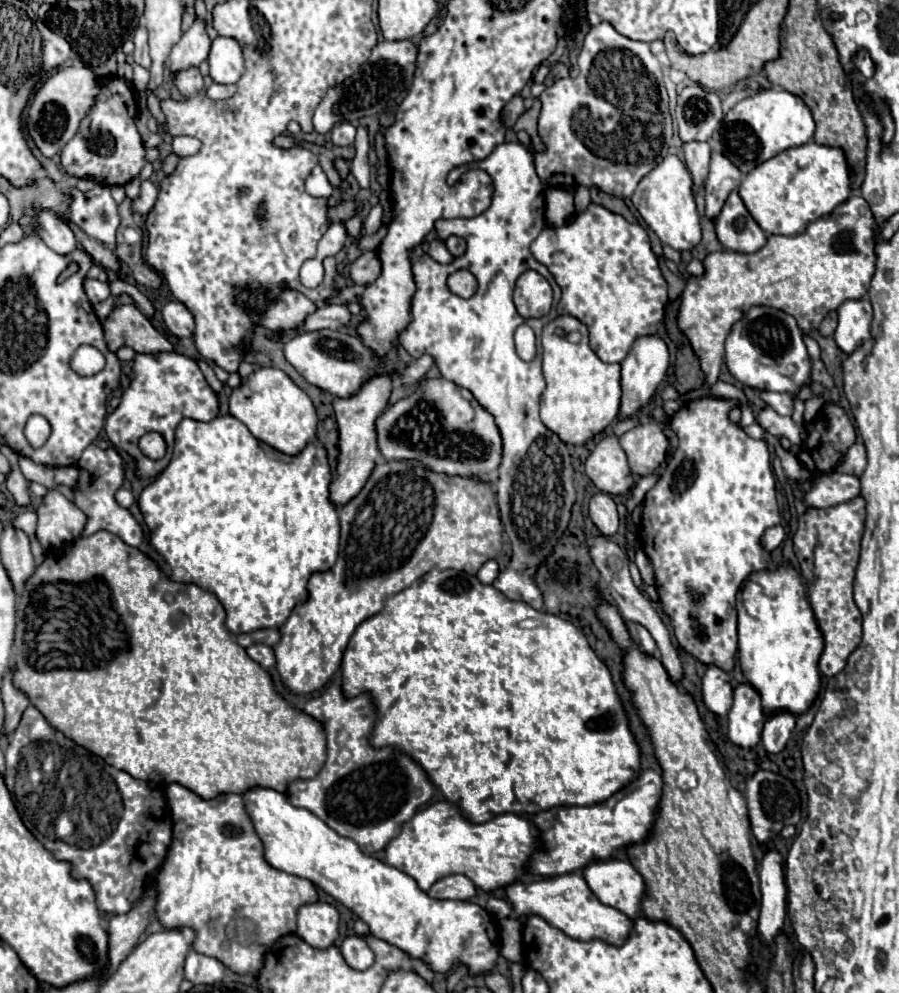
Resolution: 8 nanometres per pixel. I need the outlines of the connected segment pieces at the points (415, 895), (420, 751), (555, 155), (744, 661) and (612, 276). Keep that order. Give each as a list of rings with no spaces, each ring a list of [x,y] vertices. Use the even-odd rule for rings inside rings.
[[[254,786],[242,794],[242,800],[244,800],[246,814],[250,816],[254,830],[264,844],[266,862],[270,866],[274,866],[276,870],[306,878],[314,886],[322,888],[334,900],[338,900],[348,910],[358,914],[368,924],[372,936],[376,936],[384,942],[390,942],[390,944],[398,946],[400,950],[406,950],[412,958],[422,958],[434,972],[440,972],[440,974],[450,972],[452,966],[460,964],[460,962],[470,968],[470,974],[486,974],[496,964],[496,958],[498,958],[498,950],[496,950],[498,924],[484,908],[480,908],[472,902],[430,898],[426,892],[422,892],[418,888],[414,878],[410,878],[408,874],[380,862],[378,858],[364,854],[354,840],[336,834],[318,816],[314,816],[306,808],[292,806],[284,794],[280,794],[272,788]]]
[[[430,570],[426,576],[422,576],[418,582],[414,582],[412,586],[404,588],[402,592],[390,596],[384,604],[384,608],[374,614],[372,618],[368,618],[366,622],[362,622],[358,626],[358,630],[354,632],[354,640],[350,640],[346,652],[344,652],[344,672],[342,672],[342,694],[344,698],[354,698],[354,696],[360,696],[360,694],[370,694],[374,706],[376,706],[376,724],[374,724],[374,730],[370,734],[370,744],[374,748],[386,748],[386,746],[392,746],[392,748],[398,748],[402,750],[404,754],[408,754],[416,764],[420,764],[424,768],[424,772],[428,774],[428,780],[440,788],[440,792],[444,794],[444,798],[448,802],[452,802],[454,806],[460,808],[462,816],[474,824],[480,824],[480,822],[488,822],[492,820],[494,816],[498,814],[504,814],[504,812],[514,812],[514,814],[536,814],[536,812],[542,812],[542,810],[548,810],[548,808],[554,808],[554,806],[586,806],[586,804],[596,804],[596,802],[602,802],[606,798],[610,798],[614,792],[618,792],[624,784],[632,782],[636,776],[638,776],[638,770],[640,770],[640,750],[634,742],[634,736],[630,734],[630,728],[628,728],[628,718],[624,714],[624,708],[620,704],[620,698],[616,694],[616,688],[610,680],[610,672],[608,668],[604,666],[604,662],[598,660],[598,656],[594,654],[594,650],[588,646],[586,642],[586,636],[570,622],[554,616],[554,614],[546,614],[546,612],[540,612],[540,610],[534,610],[532,606],[526,606],[526,602],[518,602],[518,600],[510,600],[506,598],[500,590],[496,590],[494,586],[486,586],[482,582],[478,582],[476,576],[468,576],[464,572],[458,572],[458,570]]]
[[[600,22],[600,24],[596,24],[596,26],[592,26],[590,28],[590,32],[586,34],[586,40],[584,40],[584,48],[582,48],[582,52],[580,52],[580,56],[578,56],[578,66],[580,66],[580,74],[578,74],[578,78],[562,78],[562,80],[556,80],[550,88],[546,88],[544,92],[542,92],[542,96],[540,96],[540,100],[542,100],[542,112],[540,112],[540,118],[538,118],[538,134],[540,134],[540,138],[542,138],[542,142],[546,144],[546,154],[536,154],[534,150],[532,150],[532,154],[534,154],[534,158],[536,158],[536,172],[538,172],[538,178],[542,180],[542,184],[544,186],[576,186],[576,184],[584,184],[584,186],[598,186],[600,190],[604,190],[604,192],[608,192],[608,194],[614,194],[614,196],[618,196],[618,198],[630,198],[632,194],[634,194],[634,190],[636,190],[636,186],[638,186],[638,182],[648,174],[648,172],[652,172],[666,156],[668,156],[668,152],[670,152],[670,146],[672,146],[672,118],[670,118],[670,112],[668,112],[668,94],[666,94],[666,90],[662,88],[662,68],[660,68],[660,62],[656,60],[656,56],[650,52],[650,46],[646,44],[646,42],[636,42],[636,40],[630,40],[630,38],[626,38],[626,36],[622,36],[622,34],[618,34],[616,30],[614,30],[614,26],[610,26],[608,22]]]
[[[792,566],[776,570],[754,572],[742,590],[738,592],[738,660],[746,676],[746,682],[760,694],[762,710],[766,716],[774,716],[782,710],[790,714],[804,714],[812,706],[820,690],[818,658],[822,654],[822,634],[818,630],[814,612],[810,610],[804,586]]]
[[[592,202],[584,212],[576,214],[572,222],[560,228],[544,228],[542,234],[532,242],[530,252],[550,270],[556,284],[562,288],[558,314],[574,316],[588,326],[590,348],[600,360],[622,362],[634,340],[642,334],[654,334],[658,324],[664,320],[668,306],[668,284],[660,272],[658,258],[650,248],[646,230],[638,224],[630,224],[626,218],[610,212],[602,204]]]

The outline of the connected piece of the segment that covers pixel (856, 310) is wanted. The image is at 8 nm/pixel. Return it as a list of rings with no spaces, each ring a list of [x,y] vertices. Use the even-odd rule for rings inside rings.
[[[846,300],[838,308],[838,328],[834,340],[846,354],[852,354],[866,338],[870,338],[872,306],[870,300]]]

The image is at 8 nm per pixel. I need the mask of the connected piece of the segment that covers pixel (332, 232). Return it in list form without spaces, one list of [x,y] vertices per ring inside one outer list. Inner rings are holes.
[[[330,224],[330,228],[326,230],[326,234],[322,236],[322,240],[318,242],[318,260],[324,260],[326,256],[336,256],[346,240],[346,228],[344,224]]]

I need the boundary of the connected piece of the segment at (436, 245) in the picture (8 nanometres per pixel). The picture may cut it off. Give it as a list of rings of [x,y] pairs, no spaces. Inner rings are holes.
[[[434,240],[434,242],[430,242],[428,254],[430,254],[430,258],[432,258],[432,260],[436,260],[436,262],[440,262],[440,264],[448,264],[448,262],[452,262],[452,256],[450,256],[450,252],[446,250],[444,242],[440,242],[440,240]]]

